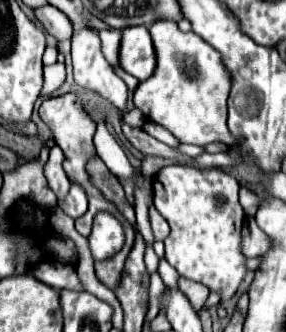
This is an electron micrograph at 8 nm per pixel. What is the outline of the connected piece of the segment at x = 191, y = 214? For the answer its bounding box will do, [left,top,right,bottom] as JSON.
[153,166,247,300]

